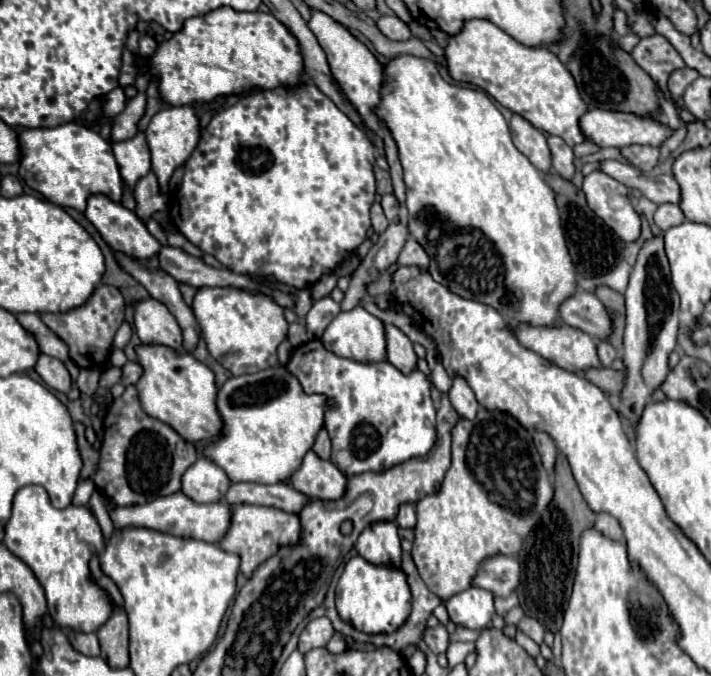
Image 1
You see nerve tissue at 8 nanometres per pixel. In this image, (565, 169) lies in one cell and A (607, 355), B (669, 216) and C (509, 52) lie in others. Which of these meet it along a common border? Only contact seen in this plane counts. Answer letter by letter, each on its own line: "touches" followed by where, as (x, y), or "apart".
A: apart
B: apart
C: touches (561, 139)

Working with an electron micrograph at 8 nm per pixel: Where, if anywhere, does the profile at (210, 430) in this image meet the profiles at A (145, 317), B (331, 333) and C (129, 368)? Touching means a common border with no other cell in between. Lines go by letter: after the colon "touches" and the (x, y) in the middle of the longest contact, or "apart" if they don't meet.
A: touches (164, 345)
B: apart
C: touches (140, 371)

